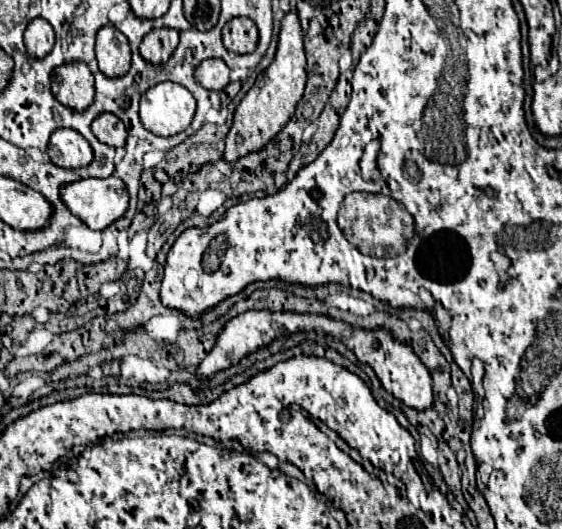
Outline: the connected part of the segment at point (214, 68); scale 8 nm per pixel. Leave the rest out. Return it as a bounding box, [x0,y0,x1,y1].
[197,58,231,92]

